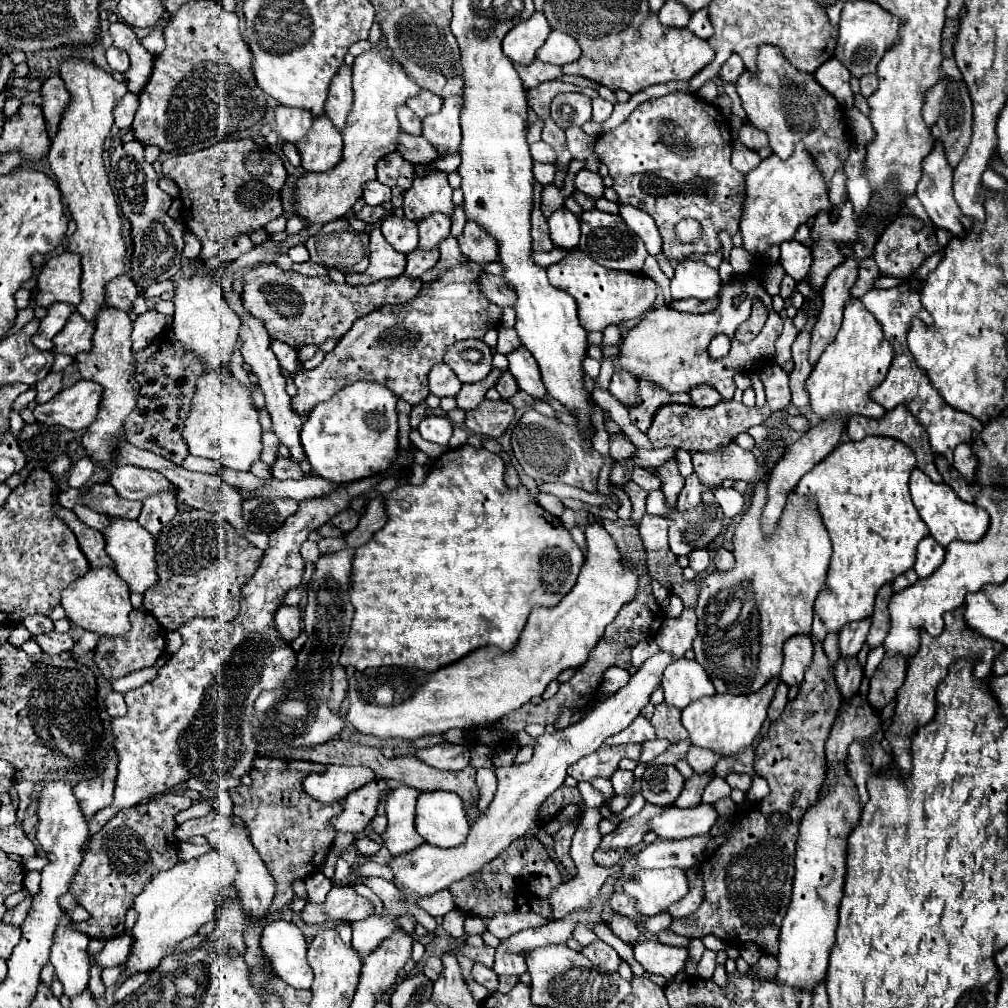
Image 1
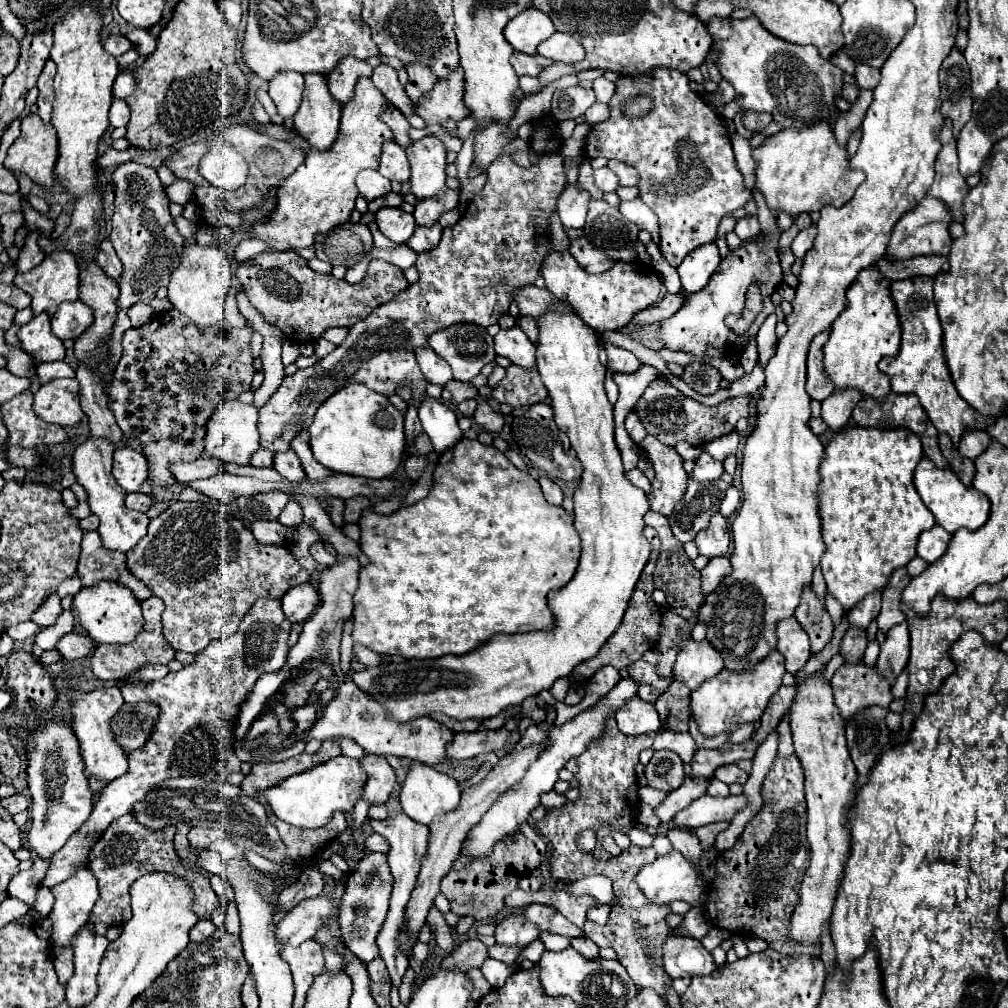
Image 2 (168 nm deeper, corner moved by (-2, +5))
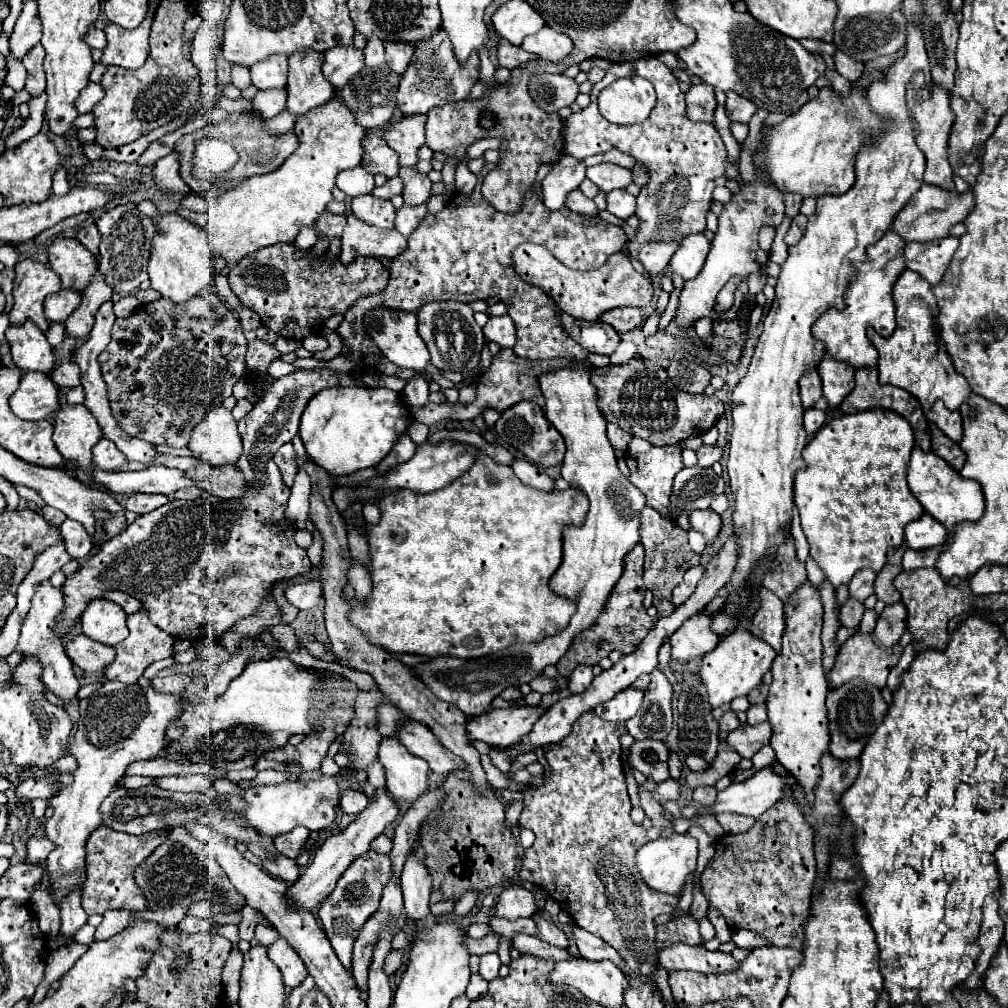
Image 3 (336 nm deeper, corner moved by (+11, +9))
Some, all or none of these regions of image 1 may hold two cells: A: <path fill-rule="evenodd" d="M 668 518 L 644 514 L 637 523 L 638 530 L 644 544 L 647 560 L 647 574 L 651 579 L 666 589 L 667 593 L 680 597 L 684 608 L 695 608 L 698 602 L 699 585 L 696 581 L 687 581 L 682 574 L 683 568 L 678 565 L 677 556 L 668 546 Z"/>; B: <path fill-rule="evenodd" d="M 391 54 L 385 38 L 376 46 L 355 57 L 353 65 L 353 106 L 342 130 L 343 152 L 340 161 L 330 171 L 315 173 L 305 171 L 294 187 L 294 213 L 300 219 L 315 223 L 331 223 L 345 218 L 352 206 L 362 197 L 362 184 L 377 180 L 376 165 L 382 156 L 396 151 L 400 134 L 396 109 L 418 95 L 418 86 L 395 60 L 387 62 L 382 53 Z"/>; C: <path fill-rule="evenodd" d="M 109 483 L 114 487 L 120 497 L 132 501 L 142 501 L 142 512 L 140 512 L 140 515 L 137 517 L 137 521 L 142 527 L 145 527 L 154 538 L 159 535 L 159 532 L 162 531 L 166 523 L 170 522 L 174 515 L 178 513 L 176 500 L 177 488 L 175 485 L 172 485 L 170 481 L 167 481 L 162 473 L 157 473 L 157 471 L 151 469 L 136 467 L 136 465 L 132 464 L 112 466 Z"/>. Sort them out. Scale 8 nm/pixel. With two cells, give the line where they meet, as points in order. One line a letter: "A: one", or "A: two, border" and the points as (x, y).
A: one
B: one
C: two, border (175, 497), (168, 489), (164, 489), (149, 494), (142, 501)

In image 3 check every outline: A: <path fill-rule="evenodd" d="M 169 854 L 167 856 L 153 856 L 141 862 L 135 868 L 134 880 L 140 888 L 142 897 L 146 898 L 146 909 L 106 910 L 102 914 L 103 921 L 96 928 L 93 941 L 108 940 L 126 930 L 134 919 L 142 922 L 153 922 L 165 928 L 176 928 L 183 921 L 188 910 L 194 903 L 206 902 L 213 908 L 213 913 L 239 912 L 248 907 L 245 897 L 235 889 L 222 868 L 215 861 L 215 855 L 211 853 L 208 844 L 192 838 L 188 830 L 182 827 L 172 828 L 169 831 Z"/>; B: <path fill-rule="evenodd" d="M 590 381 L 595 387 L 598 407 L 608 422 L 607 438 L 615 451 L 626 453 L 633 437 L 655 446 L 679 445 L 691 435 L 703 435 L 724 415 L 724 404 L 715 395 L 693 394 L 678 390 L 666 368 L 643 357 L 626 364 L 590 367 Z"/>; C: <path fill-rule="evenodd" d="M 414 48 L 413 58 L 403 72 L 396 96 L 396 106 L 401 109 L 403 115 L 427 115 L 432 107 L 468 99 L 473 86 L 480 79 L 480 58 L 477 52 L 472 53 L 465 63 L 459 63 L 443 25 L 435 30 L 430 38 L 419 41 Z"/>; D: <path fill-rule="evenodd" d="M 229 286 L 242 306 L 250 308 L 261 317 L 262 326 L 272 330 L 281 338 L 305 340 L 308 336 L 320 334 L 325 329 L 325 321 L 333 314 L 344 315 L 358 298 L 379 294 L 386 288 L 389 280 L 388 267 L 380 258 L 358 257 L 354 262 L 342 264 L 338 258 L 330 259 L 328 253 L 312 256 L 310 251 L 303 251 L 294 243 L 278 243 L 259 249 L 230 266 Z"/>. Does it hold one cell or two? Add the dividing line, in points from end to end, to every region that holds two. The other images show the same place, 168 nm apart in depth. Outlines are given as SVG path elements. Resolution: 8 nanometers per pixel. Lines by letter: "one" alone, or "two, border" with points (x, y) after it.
A: one
B: two, border (608, 423), (615, 423), (633, 436)
C: one
D: one

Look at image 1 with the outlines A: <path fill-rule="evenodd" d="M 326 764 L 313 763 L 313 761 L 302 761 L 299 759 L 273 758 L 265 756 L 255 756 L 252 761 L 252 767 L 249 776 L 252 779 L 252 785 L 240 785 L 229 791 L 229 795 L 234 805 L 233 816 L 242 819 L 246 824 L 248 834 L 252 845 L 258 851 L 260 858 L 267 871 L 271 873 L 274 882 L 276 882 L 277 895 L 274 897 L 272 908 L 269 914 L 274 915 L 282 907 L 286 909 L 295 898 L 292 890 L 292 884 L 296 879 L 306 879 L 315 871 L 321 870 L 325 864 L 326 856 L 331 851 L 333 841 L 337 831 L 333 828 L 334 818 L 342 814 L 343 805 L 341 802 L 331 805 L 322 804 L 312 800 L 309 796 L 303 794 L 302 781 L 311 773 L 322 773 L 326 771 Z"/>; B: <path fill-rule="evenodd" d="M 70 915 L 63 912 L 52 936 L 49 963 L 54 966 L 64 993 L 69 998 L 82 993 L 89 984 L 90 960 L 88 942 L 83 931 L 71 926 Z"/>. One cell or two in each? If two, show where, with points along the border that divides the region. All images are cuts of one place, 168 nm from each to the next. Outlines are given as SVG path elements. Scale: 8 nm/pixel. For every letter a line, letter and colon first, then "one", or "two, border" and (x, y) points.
A: one
B: one

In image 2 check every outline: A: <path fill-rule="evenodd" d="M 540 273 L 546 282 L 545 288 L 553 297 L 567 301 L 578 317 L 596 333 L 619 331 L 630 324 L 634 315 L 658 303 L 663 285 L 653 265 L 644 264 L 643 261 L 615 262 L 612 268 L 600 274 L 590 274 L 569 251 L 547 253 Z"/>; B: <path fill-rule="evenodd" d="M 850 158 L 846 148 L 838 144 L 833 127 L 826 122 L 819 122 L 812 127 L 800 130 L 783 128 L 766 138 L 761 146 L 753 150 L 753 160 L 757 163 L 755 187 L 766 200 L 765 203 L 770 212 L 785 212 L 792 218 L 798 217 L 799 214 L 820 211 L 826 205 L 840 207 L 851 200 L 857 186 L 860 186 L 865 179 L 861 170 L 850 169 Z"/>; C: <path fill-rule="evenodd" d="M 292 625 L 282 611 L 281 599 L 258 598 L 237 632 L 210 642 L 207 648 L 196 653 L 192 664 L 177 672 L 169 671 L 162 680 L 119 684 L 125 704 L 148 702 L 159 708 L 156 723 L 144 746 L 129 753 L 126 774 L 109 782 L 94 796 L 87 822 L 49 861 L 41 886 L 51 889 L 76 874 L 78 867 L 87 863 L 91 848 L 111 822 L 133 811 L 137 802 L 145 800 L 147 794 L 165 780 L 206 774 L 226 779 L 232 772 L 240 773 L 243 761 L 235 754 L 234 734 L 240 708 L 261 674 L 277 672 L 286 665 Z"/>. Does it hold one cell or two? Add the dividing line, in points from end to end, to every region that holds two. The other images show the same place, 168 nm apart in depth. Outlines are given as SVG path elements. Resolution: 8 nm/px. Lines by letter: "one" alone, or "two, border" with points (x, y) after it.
A: one
B: one
C: one

